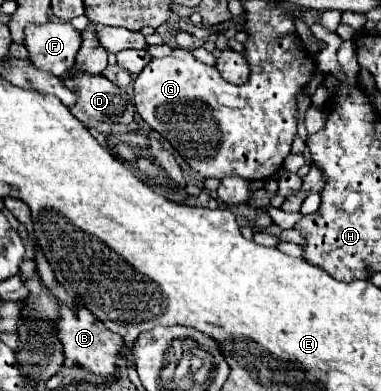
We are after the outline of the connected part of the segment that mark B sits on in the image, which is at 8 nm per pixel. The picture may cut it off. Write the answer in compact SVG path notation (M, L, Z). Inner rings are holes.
M60 304L60 322L58 322L58 336L64 346L66 360L76 362L82 368L92 370L94 374L114 374L116 372L116 358L122 354L120 336L112 334L98 318L94 318L88 310L80 308L72 312L66 304Z

